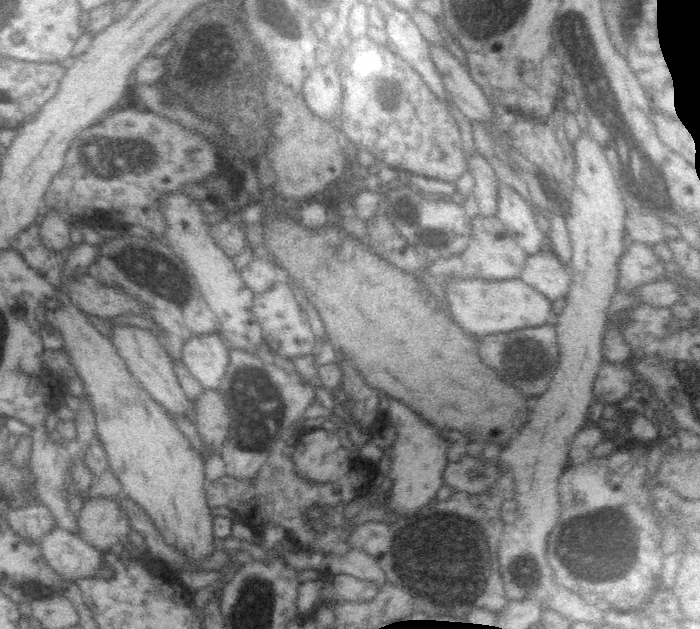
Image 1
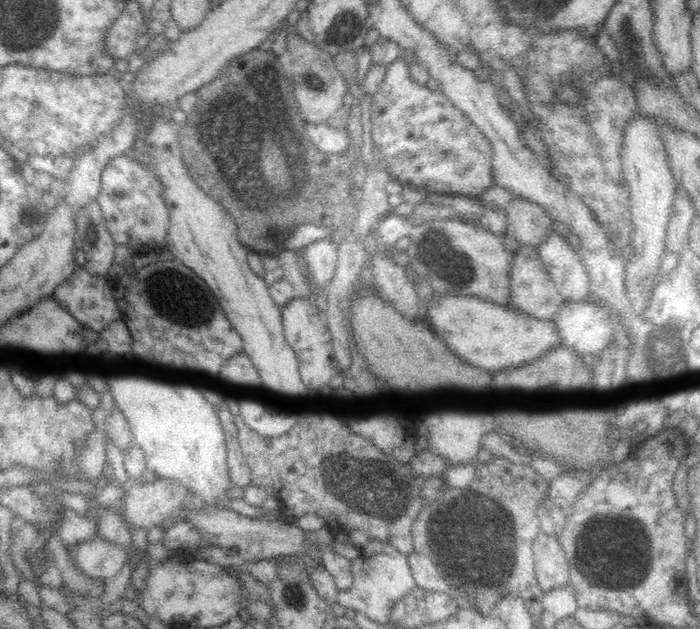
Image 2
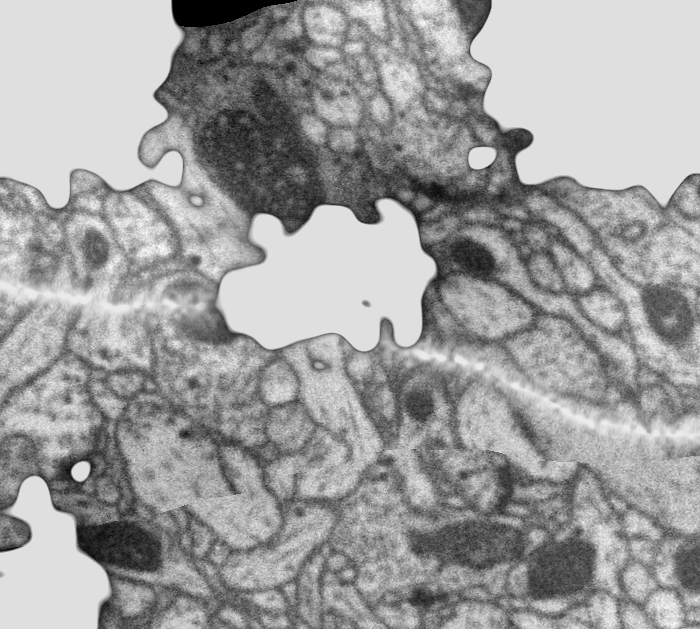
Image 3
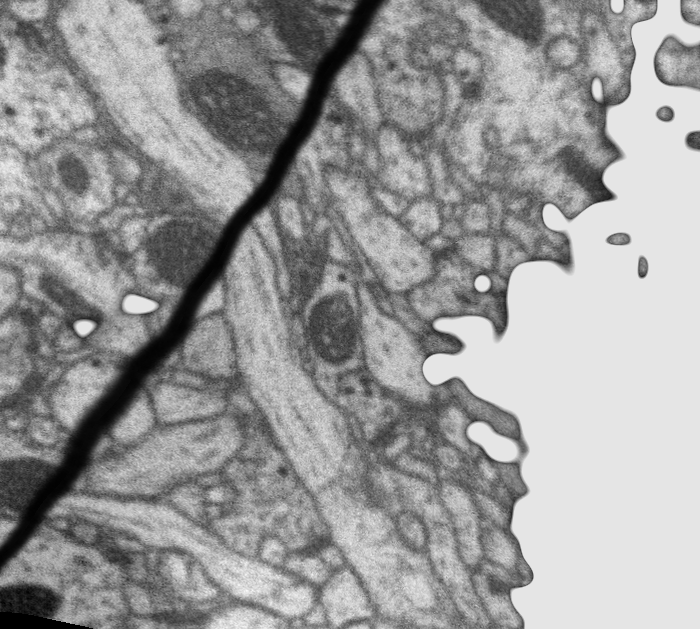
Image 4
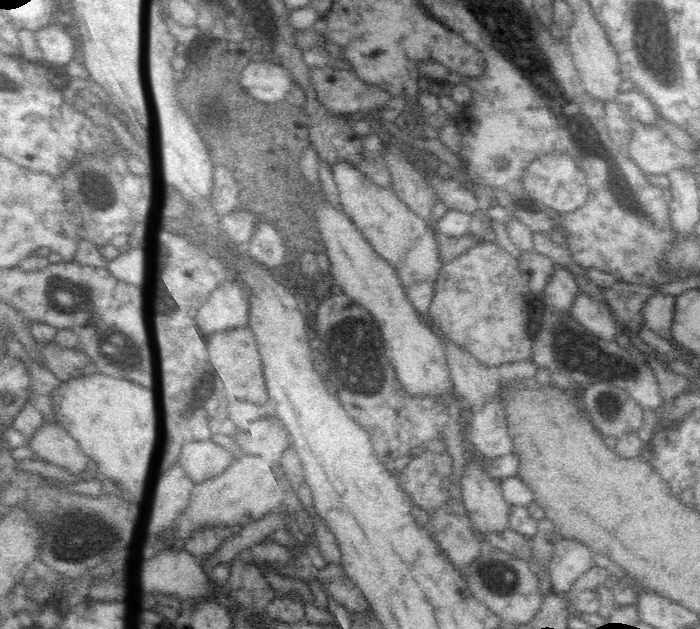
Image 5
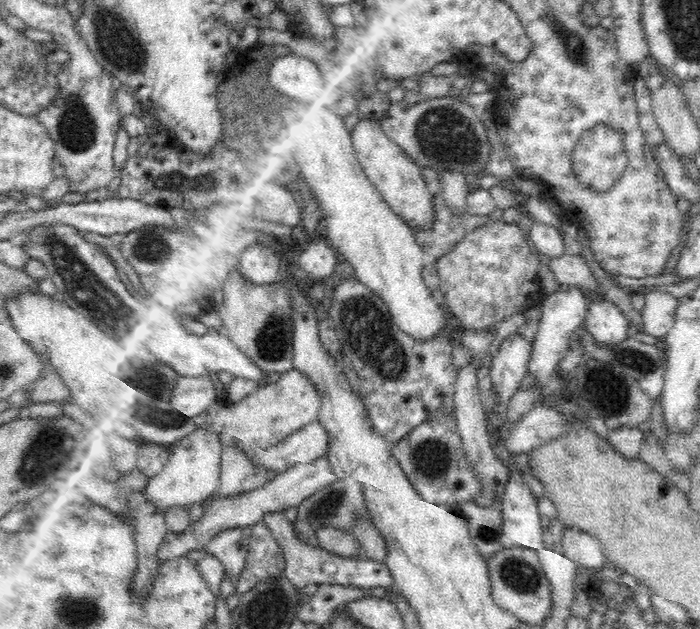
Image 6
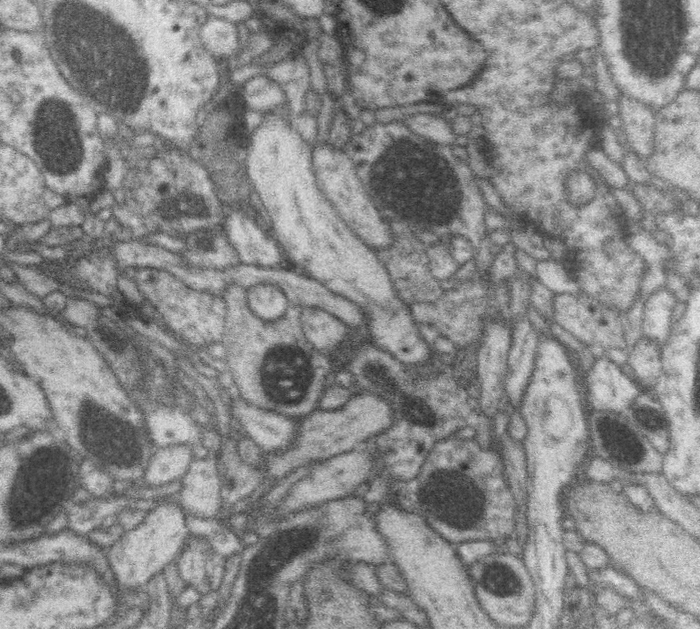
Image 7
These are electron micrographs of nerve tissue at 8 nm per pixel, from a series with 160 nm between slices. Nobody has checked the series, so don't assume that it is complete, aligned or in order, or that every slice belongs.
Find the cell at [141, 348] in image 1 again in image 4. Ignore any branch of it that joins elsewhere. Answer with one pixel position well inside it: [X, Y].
[130, 418]

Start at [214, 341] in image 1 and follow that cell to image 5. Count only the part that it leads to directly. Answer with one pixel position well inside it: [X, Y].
[227, 309]

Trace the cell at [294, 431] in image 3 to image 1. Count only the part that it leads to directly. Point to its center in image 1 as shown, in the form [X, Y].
[213, 416]

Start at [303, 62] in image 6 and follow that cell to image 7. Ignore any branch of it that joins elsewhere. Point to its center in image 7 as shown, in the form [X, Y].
[258, 93]

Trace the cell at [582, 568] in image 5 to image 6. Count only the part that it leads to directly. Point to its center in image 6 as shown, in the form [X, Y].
[580, 548]

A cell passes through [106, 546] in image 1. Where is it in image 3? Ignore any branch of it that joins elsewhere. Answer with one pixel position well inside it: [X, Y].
[307, 525]

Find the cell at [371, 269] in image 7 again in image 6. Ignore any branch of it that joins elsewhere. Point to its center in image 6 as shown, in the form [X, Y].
[387, 261]

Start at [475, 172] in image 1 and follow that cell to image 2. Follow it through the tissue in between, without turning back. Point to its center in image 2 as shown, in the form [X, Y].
[528, 222]

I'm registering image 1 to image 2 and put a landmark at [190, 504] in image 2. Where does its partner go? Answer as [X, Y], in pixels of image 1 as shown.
[152, 528]

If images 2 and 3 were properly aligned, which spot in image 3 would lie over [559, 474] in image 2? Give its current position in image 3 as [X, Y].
[645, 499]

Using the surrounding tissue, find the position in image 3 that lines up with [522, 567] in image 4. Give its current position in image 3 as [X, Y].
[645, 582]

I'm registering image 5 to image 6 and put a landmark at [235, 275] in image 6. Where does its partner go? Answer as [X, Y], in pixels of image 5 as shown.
[217, 304]

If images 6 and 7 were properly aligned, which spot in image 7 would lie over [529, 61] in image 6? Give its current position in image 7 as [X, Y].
[501, 105]

